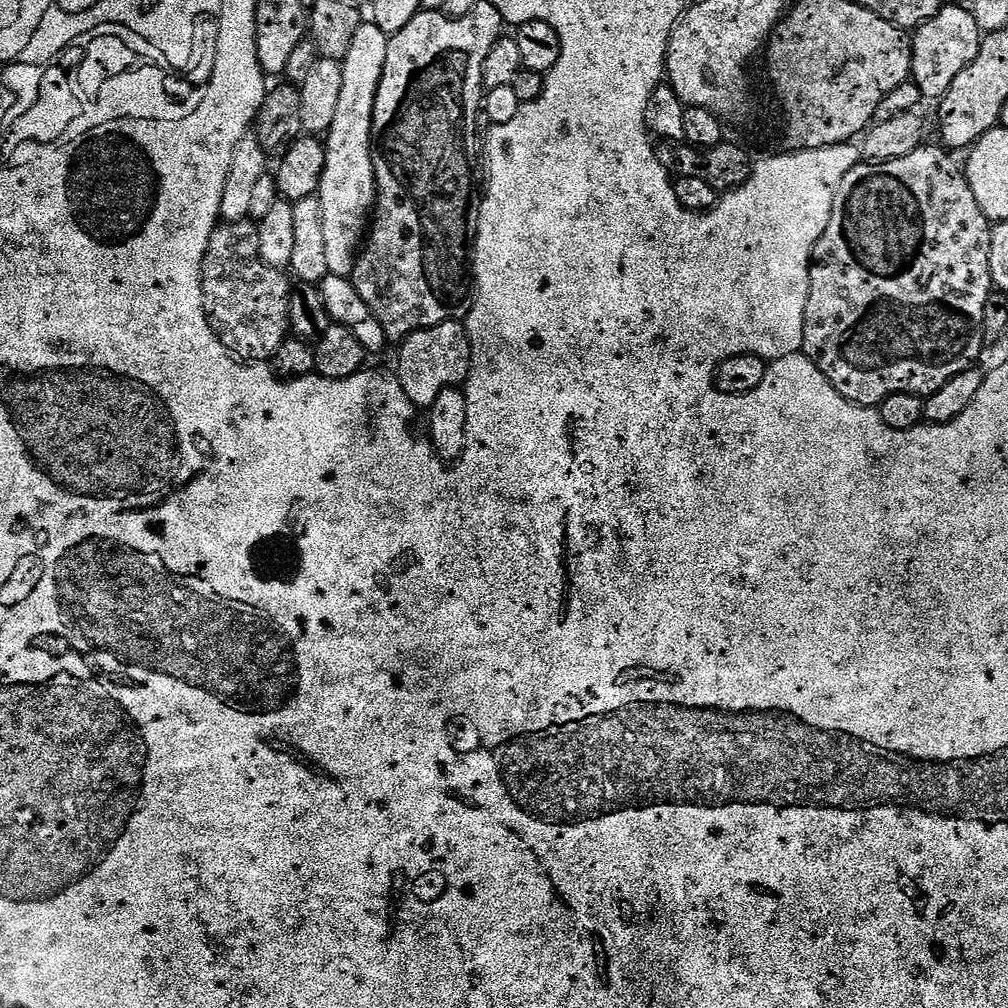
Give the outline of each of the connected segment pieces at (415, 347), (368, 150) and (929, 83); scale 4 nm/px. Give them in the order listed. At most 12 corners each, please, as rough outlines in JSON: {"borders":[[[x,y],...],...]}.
{"borders":[[[460,320],[412,332],[394,375],[413,409],[463,385],[472,365]],[[389,39],[341,61],[318,193],[326,262],[351,277],[376,203],[373,110]],[[941,7],[915,29],[911,79],[939,101],[974,62],[982,29]]]}

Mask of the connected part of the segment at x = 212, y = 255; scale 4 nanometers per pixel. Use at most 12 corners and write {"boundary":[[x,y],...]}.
{"boundary":[[248,220],[212,231],[208,322],[243,363],[288,338],[291,279]]}

